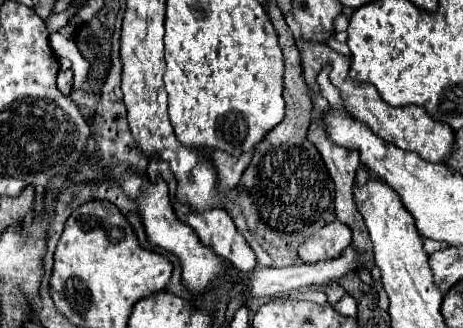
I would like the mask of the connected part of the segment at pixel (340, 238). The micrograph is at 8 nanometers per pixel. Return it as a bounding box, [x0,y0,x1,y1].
[298,220,352,264]

